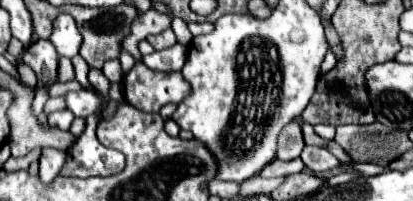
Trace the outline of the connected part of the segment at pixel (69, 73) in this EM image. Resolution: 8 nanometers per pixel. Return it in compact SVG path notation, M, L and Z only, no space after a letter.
M61 58L59 60L59 78L57 82L67 82L67 80L73 80L75 78L75 72L73 72L73 64L69 58Z

